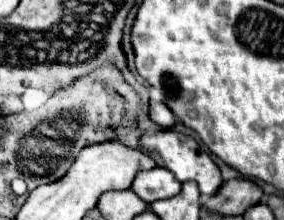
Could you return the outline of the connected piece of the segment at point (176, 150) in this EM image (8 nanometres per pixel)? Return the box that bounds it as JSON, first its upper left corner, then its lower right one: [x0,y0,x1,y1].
[138,130,222,196]

